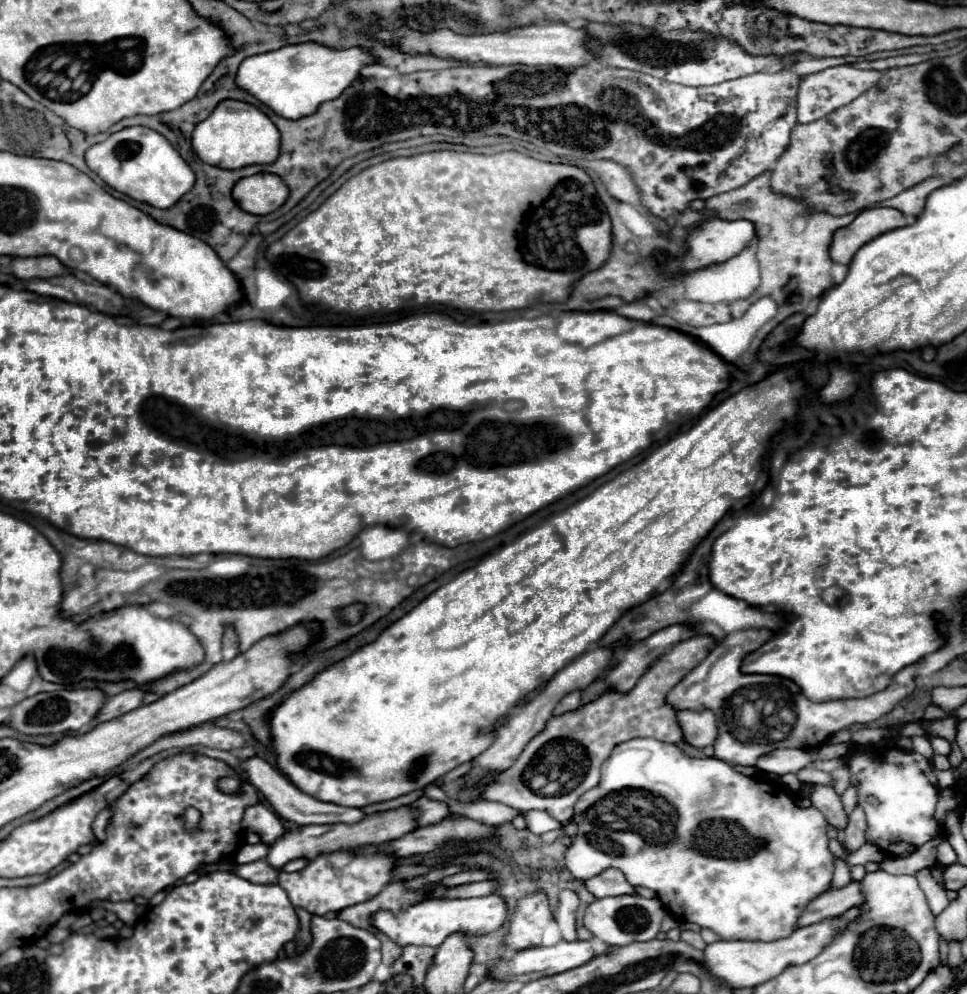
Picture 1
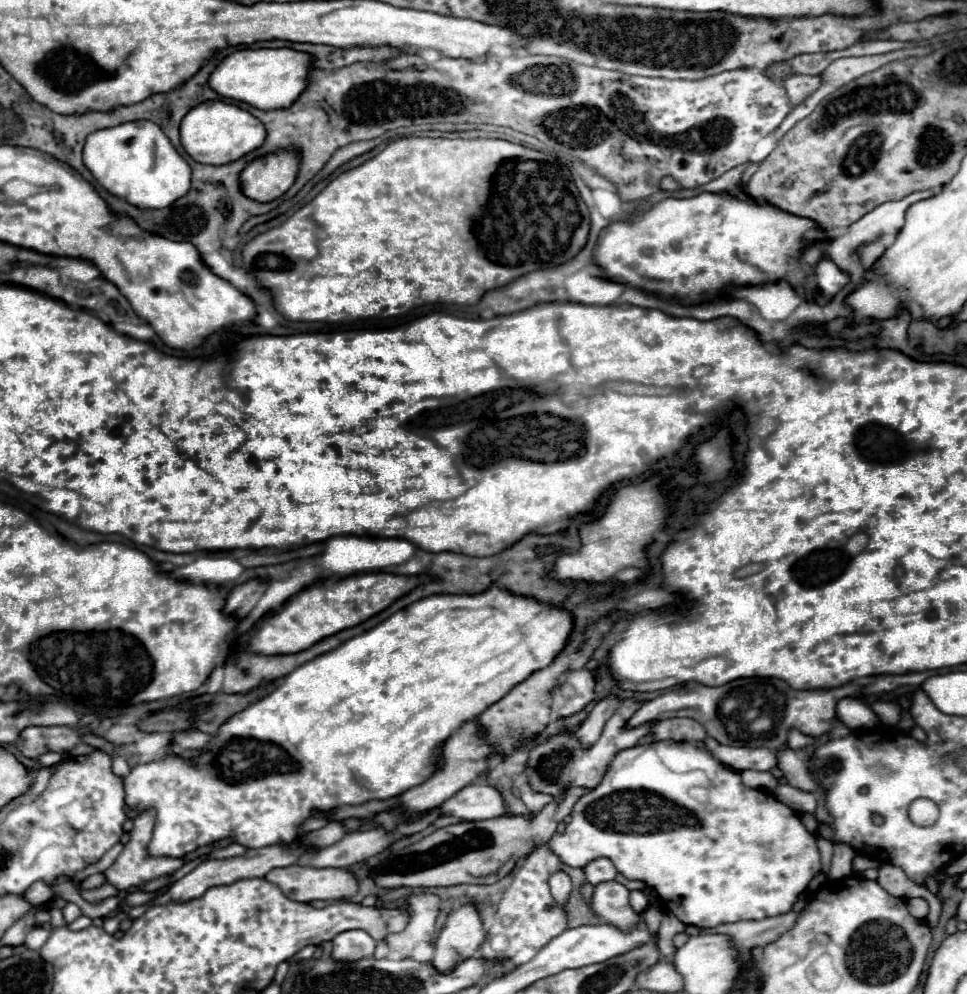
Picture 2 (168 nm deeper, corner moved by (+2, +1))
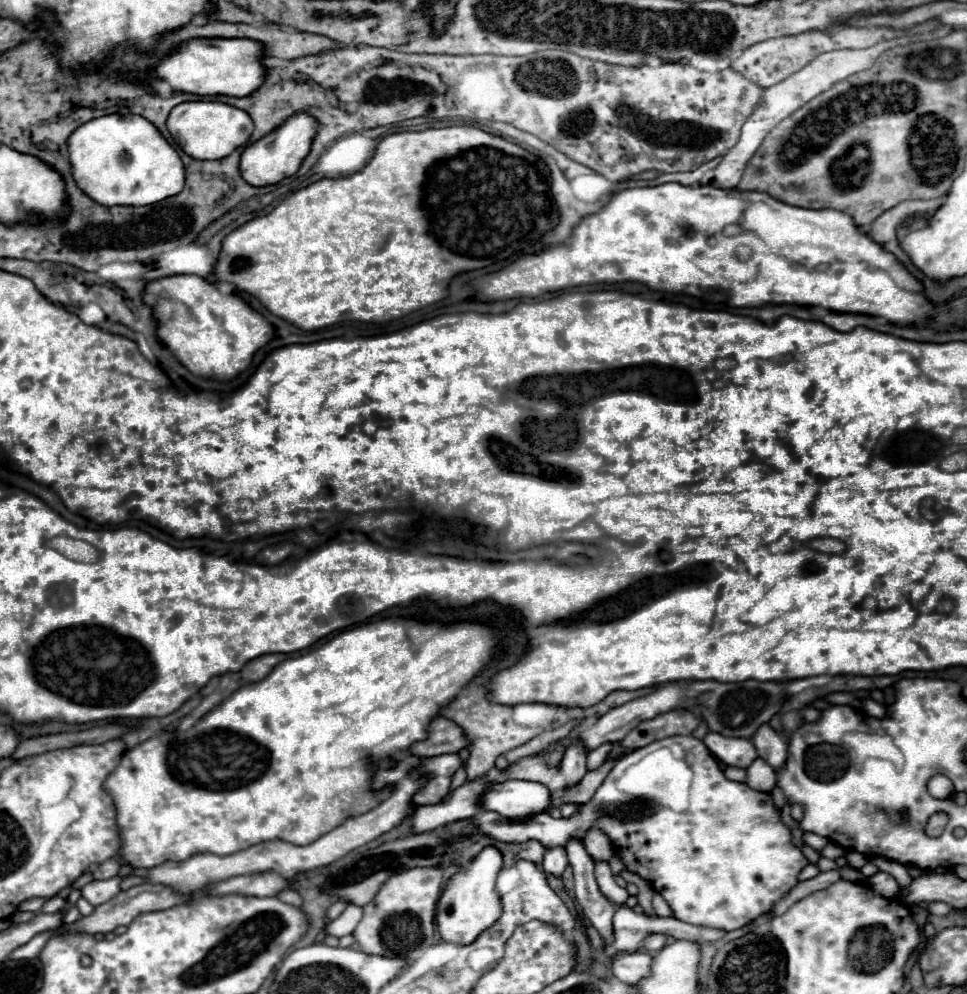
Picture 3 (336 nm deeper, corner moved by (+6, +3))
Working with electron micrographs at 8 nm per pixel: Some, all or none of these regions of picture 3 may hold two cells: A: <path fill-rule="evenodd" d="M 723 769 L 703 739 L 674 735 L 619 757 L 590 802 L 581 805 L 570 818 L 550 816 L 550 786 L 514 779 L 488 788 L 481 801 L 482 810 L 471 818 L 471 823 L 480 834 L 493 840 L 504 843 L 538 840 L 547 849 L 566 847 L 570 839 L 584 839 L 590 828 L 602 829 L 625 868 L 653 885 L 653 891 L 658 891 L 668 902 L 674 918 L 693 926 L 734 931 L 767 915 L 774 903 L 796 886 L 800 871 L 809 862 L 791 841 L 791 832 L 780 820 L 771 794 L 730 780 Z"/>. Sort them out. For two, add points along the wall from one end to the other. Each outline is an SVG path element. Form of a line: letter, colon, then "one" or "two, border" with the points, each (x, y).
A: two, border (482, 809), (494, 809), (509, 818), (525, 818), (540, 811), (548, 811)

